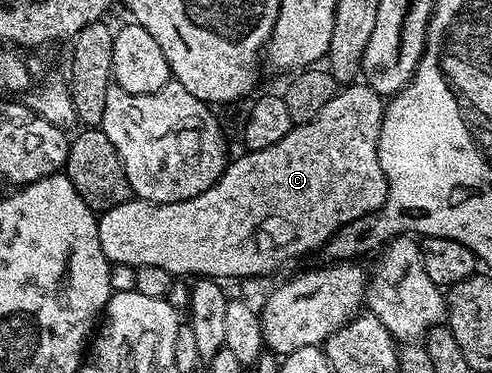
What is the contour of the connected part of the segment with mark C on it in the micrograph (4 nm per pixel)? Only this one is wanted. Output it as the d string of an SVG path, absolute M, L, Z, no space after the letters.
M351 83L340 88L325 107L309 123L295 125L287 134L285 139L273 143L273 147L264 149L253 149L244 152L244 157L239 157L230 162L227 170L220 175L217 183L201 195L193 199L184 201L174 201L164 205L156 205L154 201L141 201L132 199L121 203L117 207L106 210L98 218L99 222L99 242L101 251L107 260L114 265L130 265L138 267L141 265L152 265L153 267L165 267L172 275L187 275L183 273L196 273L194 276L199 279L224 279L223 277L263 277L266 273L275 273L282 265L287 265L290 261L295 261L298 257L303 257L306 253L311 253L314 249L322 250L327 244L327 240L341 227L353 223L353 219L361 219L370 213L376 213L387 203L387 176L381 169L381 159L379 158L379 136L381 135L381 123L383 122L383 111L385 108L384 98L366 83Z

